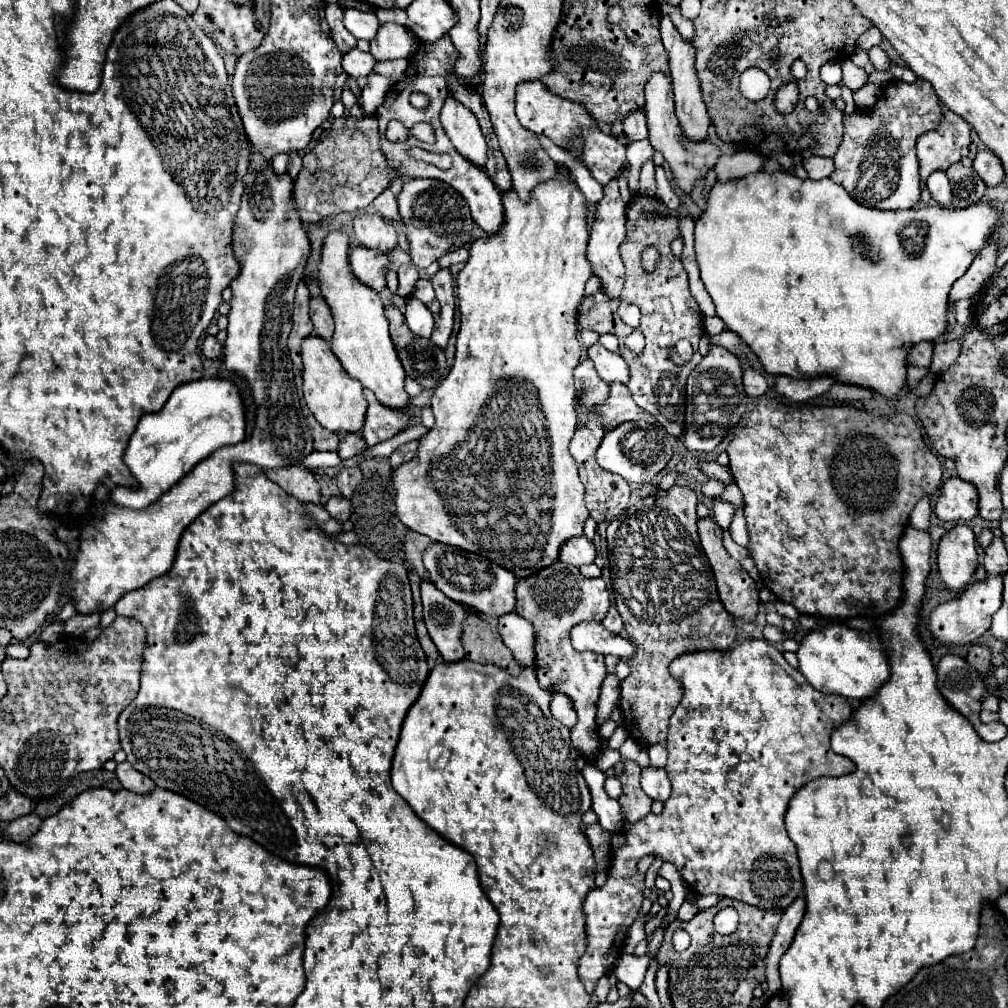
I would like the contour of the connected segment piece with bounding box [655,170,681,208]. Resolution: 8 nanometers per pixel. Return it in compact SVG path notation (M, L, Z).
M657 170L655 178L657 178L657 198L661 202L665 202L669 208L677 208L681 200L677 196L677 192L673 190L673 186L669 184L669 180L665 176L665 170Z

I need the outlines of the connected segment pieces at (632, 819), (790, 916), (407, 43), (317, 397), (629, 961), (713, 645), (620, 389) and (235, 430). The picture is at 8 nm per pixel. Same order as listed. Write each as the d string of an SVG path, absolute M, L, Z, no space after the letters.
M625 762L625 774L619 776L623 784L623 794L619 798L619 804L629 824L635 824L645 814L649 814L653 804L653 800L639 786L639 774L641 774L641 768L635 762Z
M803 894L793 900L793 904L783 912L783 918L777 926L777 932L769 944L767 956L765 956L765 972L767 972L767 988L771 994L781 992L781 980L779 980L779 958L789 948L797 926L801 924L801 918L805 914L805 898Z
M381 24L377 36L371 40L371 54L379 62L411 58L415 54L417 38L399 24Z
M315 334L303 338L301 354L303 354L303 396L317 422L331 432L359 432L367 410L361 382L347 376L341 362L333 354L329 342Z
M621 954L619 962L615 962L613 974L617 976L619 982L623 982L629 988L637 990L641 986L641 982L643 982L645 970L647 970L647 956L635 958L631 954Z
M675 484L667 490L665 498L639 498L607 526L609 572L615 592L615 604L625 622L627 638L635 644L635 654L629 660L631 674L621 680L619 710L625 720L625 730L635 742L643 746L665 742L669 718L683 698L681 684L669 674L671 660L697 650L729 650L737 636L735 622L731 622L731 614L719 600L709 560L697 536L695 506L695 492L691 488L681 488Z
M619 382L611 386L611 394L609 394L607 402L599 408L599 412L603 414L603 418L605 418L603 422L609 428L613 428L621 422L627 422L627 420L645 420L649 424L655 422L655 418L651 414L647 414L633 402L627 386L619 384Z
M199 378L173 390L159 412L143 414L139 420L123 462L139 486L115 486L109 492L113 506L141 510L157 502L171 486L187 476L195 464L211 456L217 448L239 444L245 438L245 412L239 390L229 380Z

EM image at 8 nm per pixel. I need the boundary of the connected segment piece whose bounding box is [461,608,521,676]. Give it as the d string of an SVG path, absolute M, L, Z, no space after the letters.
M467 608L467 616L463 620L461 628L461 644L465 650L465 656L473 662L491 662L507 670L511 676L519 676L519 664L511 650L507 652L507 646L503 644L499 632L497 632L497 618L483 614L475 608Z

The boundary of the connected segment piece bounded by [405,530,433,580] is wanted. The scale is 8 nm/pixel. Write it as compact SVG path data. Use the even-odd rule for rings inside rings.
M407 532L405 536L405 556L407 556L407 562L415 568L415 572L423 578L423 580L429 580L429 574L427 570L423 568L423 552L433 544L431 538L419 534L419 532Z

